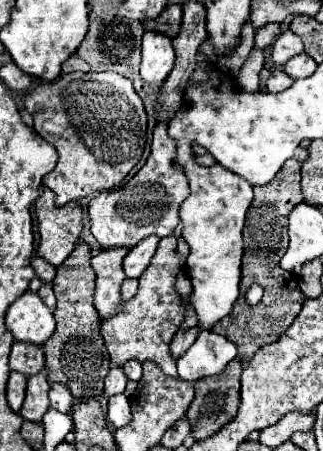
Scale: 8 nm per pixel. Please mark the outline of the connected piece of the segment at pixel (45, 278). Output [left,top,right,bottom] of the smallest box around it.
[31,257,55,283]

